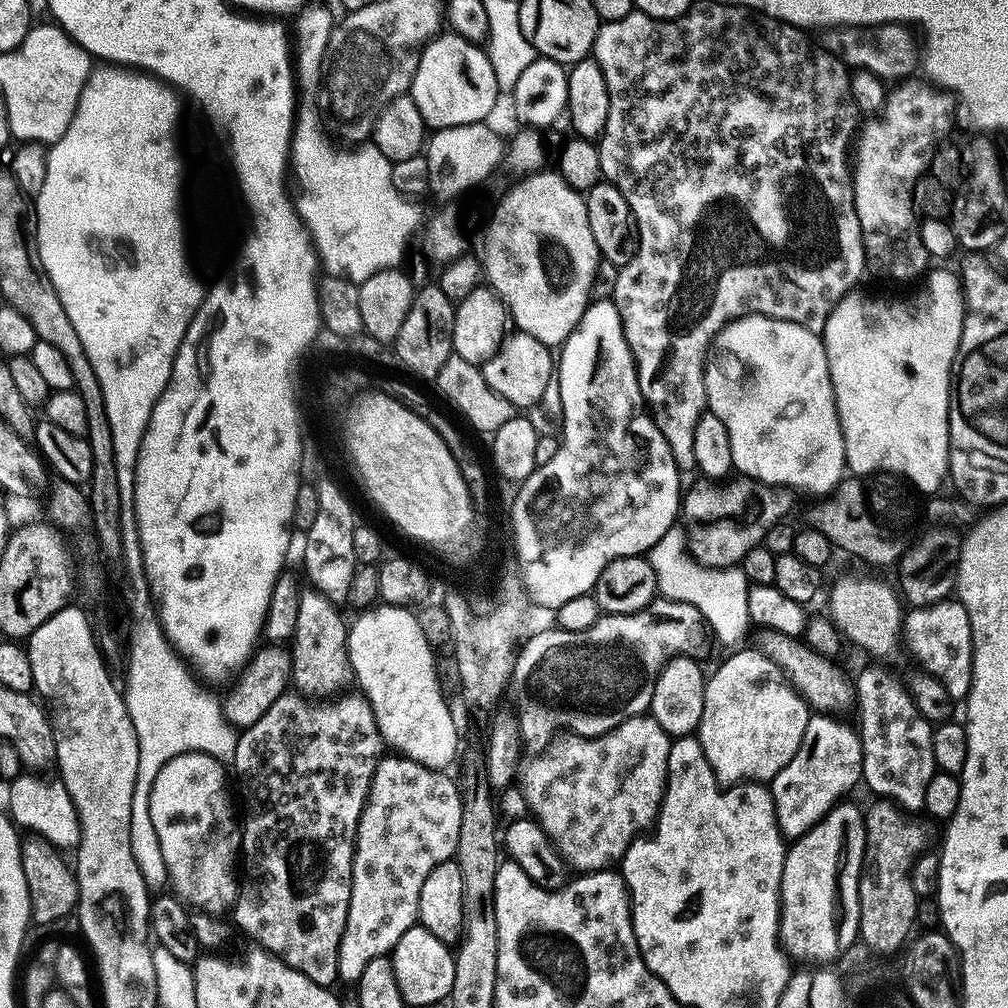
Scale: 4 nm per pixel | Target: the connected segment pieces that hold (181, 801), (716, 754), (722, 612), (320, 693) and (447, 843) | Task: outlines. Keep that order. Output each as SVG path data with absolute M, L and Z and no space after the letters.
M187 752L178 758L170 758L170 762L166 762L166 766L162 766L162 770L158 770L158 778L154 778L154 786L150 790L150 818L154 821L154 830L158 830L158 846L162 846L162 858L168 867L168 878L171 887L174 889L175 895L189 909L197 908L200 914L207 914L209 917L216 918L233 907L236 902L236 893L238 891L238 857L242 852L242 824L238 819L238 812L232 809L232 800L228 797L228 780L224 777L225 765L219 760L215 760L213 756L208 756L204 752Z
M755 647L743 648L736 650L741 652L734 653L729 660L722 661L716 673L707 677L706 702L702 706L698 729L704 756L710 762L716 779L724 786L748 782L753 778L760 782L775 778L788 765L790 758L794 758L810 719L808 704L792 687L792 681L785 676L784 671L765 652Z
M674 526L647 553L646 558L656 572L656 587L659 595L670 600L690 602L701 612L711 629L716 631L717 628L720 631L720 638L724 643L737 643L736 645L739 645L741 643L739 640L747 634L748 624L750 625L750 617L748 615L748 589L750 581L748 575L732 566L709 566L706 563L701 563L689 551L689 544L689 537L687 535L684 537L684 532L680 529L680 526Z
M319 590L311 591L312 592L303 591L300 594L297 626L294 641L290 646L292 654L291 683L295 685L303 695L309 698L332 698L337 694L343 693L345 691L343 688L350 682L352 684L354 680L353 665L348 648L349 625L346 622L344 624L343 618L340 617L339 610L336 609L337 605L329 600L323 592Z
M388 754L377 763L372 775L368 800L358 822L356 853L352 859L352 893L346 926L340 943L338 958L339 979L344 982L359 980L366 962L388 956L396 947L398 938L406 930L417 927L420 914L420 895L426 878L440 864L453 859L458 846L462 821L462 802L457 781L443 771L427 768L399 754Z

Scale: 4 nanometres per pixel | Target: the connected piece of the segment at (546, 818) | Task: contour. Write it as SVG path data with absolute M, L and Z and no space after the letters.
M645 714L623 720L618 727L600 736L557 735L540 750L545 752L523 761L518 772L518 788L523 793L527 811L555 844L569 869L577 868L577 873L587 874L619 865L632 843L655 825L660 804L664 801L664 789L668 786L671 745L668 732L662 730L650 714Z

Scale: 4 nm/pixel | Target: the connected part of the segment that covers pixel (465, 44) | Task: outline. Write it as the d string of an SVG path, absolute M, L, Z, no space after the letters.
M437 35L436 39L431 40L420 53L420 61L410 89L412 100L418 106L425 125L432 130L487 121L492 107L496 104L496 95L498 95L495 72L488 60L488 53L479 43L472 43L460 35L444 35Z

